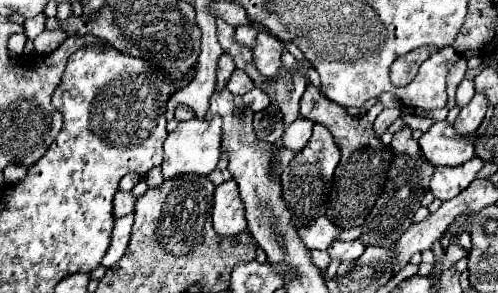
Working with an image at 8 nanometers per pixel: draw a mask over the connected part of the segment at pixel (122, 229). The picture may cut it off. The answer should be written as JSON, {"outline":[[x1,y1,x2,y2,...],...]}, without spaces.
{"outline":[[127,214,119,220,115,220,115,228,113,228,113,240,111,240,111,246,103,258,103,268,111,268,123,254,125,254,125,248,129,244,129,238,131,238,131,226,133,226,133,214]]}

